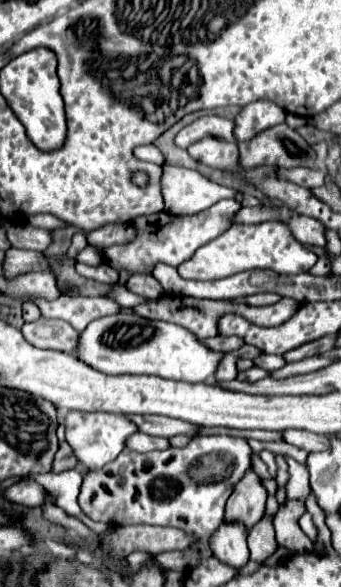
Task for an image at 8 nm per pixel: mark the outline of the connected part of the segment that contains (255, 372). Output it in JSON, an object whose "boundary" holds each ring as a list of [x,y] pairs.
{"boundary":[[[252,367],[252,369],[248,369],[248,371],[242,371],[242,373],[238,373],[238,379],[242,379],[242,381],[258,381],[258,379],[262,379],[262,377],[268,377],[270,373],[266,373],[264,369],[260,369],[260,367]]]}

